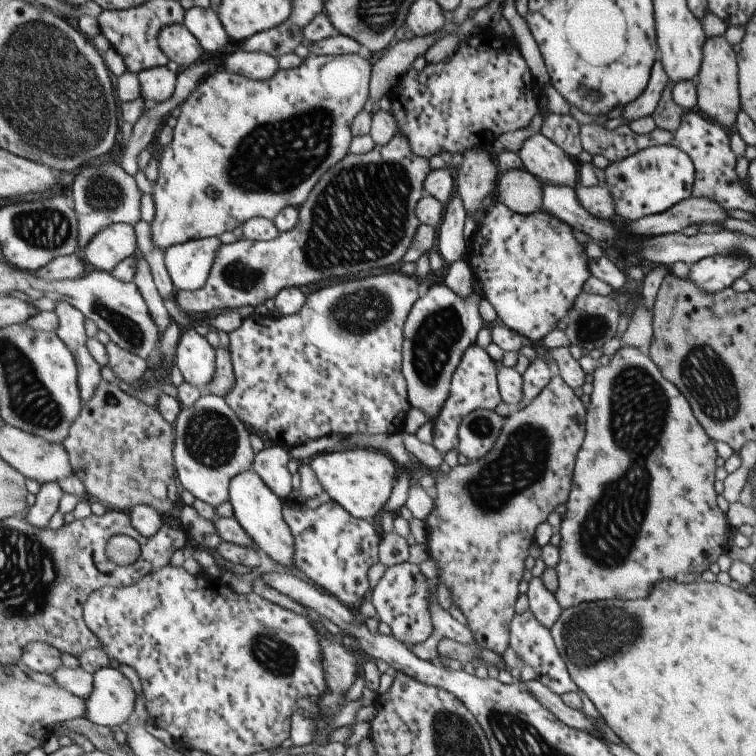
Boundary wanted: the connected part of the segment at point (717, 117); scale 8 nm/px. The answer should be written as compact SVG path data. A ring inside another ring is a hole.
M716 36L706 38L702 47L702 57L695 76L696 110L705 118L715 121L723 128L731 127L740 109L738 95L736 54L727 43L725 37Z

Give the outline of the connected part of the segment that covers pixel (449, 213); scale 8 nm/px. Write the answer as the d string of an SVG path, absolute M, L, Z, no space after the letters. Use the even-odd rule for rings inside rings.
M459 195L453 197L446 206L438 233L438 250L449 264L466 254L468 244L463 230L467 211L464 200Z

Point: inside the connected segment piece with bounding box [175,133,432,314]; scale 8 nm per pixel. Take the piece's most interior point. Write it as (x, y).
(361, 216)

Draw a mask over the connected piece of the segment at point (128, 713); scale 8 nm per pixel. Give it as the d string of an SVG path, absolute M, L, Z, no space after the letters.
M108 666L94 674L94 691L86 700L85 718L98 725L126 726L134 720L135 690L131 680Z

